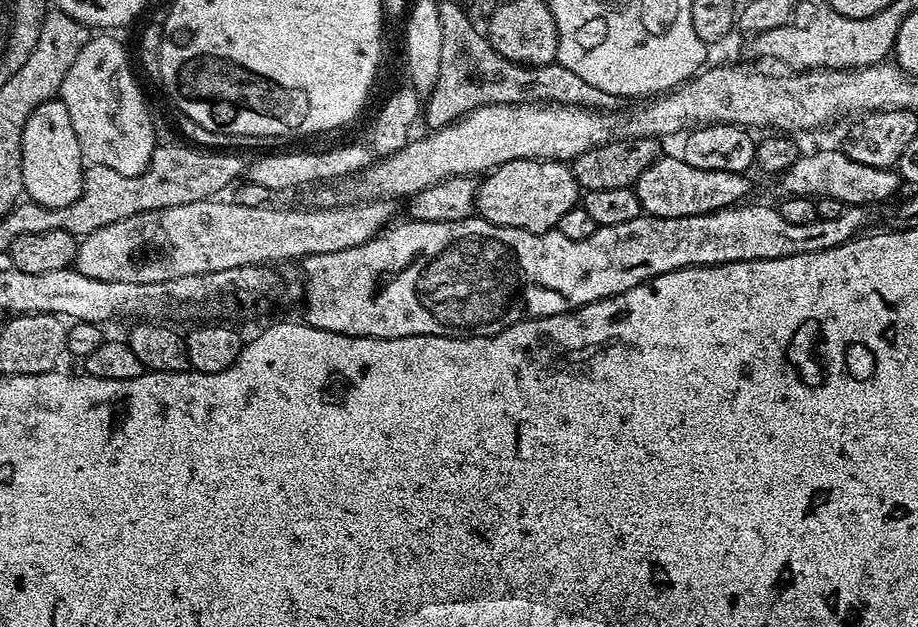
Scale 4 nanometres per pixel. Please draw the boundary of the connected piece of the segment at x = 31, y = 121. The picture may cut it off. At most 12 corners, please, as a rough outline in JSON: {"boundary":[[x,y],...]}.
{"boundary":[[47,100],[22,130],[24,196],[47,208],[82,194],[70,110]]}

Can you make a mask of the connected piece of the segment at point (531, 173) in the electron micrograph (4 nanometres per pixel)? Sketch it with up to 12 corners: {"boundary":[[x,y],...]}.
{"boundary":[[562,160],[497,164],[479,219],[551,232],[582,189]]}

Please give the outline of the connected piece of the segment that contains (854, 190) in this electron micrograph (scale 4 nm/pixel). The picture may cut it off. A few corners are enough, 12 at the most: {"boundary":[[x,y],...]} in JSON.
{"boundary":[[842,150],[801,154],[779,177],[790,196],[840,206],[884,204],[896,168],[862,166]]}

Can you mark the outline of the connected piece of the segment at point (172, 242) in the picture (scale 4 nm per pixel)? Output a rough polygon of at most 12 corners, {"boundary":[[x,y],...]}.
{"boundary":[[213,198],[76,245],[98,282],[303,261],[374,239],[395,200],[334,208]]}

